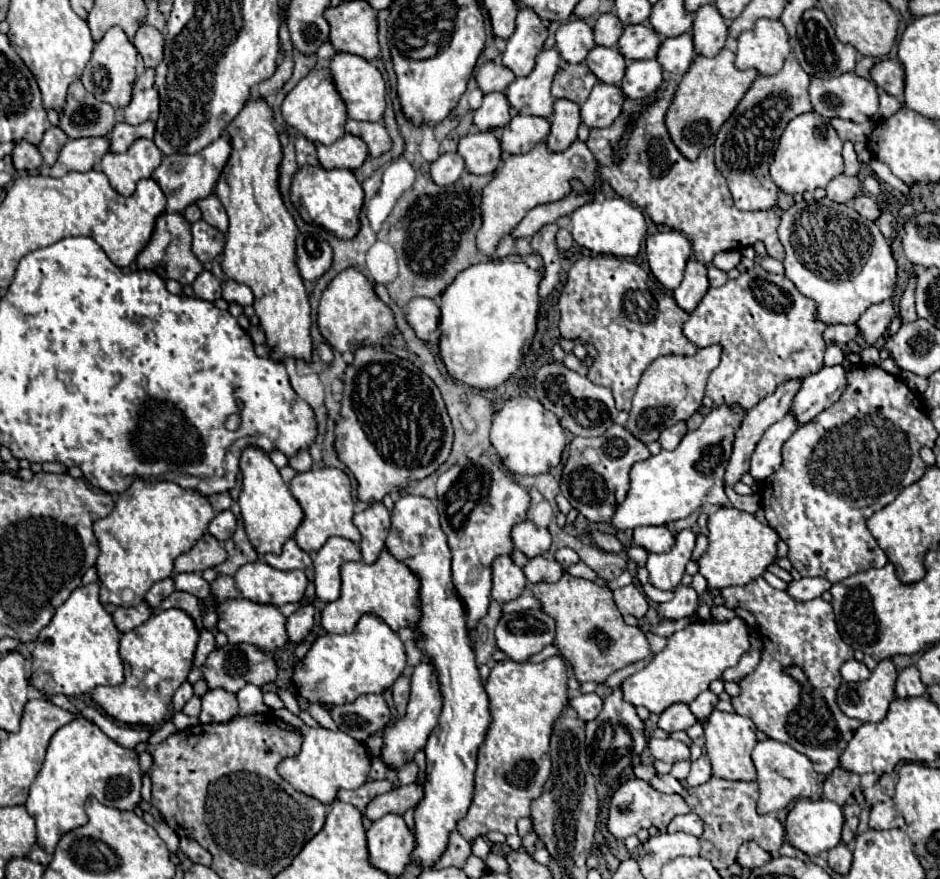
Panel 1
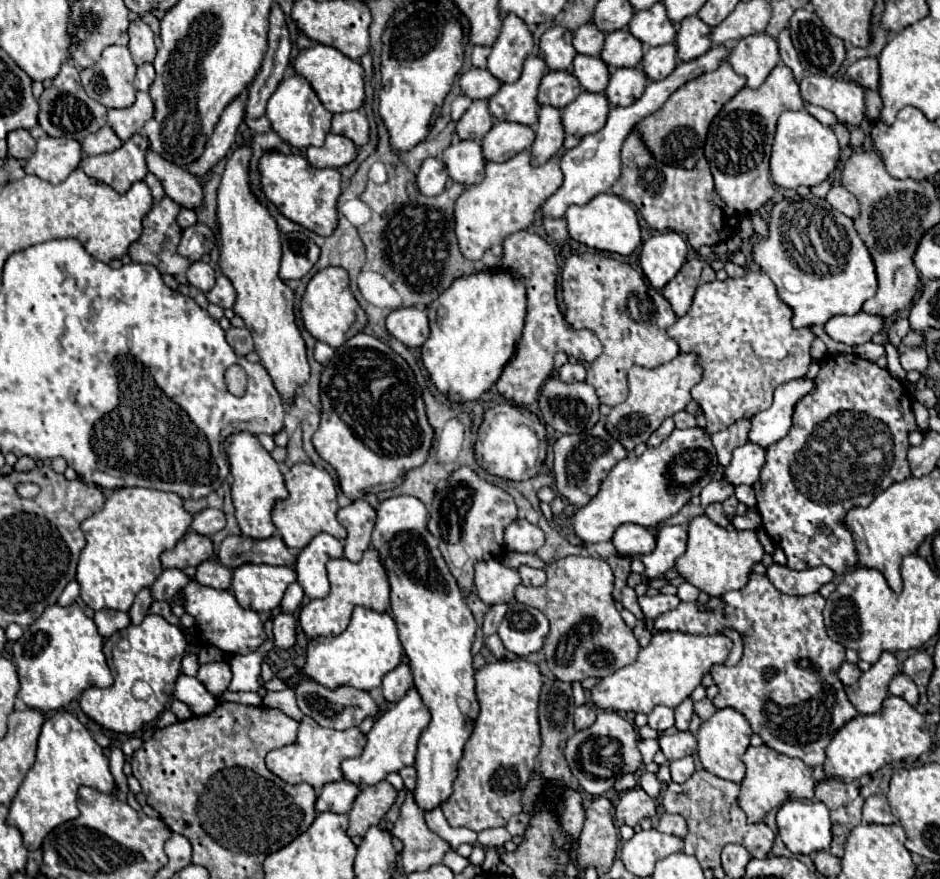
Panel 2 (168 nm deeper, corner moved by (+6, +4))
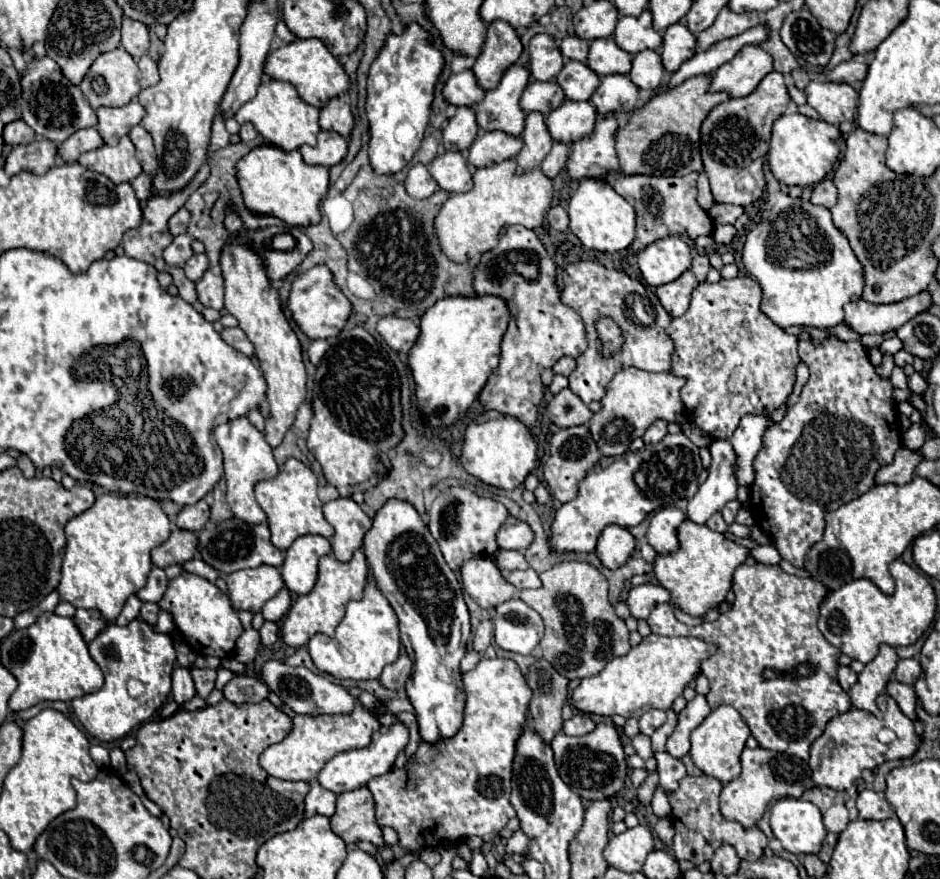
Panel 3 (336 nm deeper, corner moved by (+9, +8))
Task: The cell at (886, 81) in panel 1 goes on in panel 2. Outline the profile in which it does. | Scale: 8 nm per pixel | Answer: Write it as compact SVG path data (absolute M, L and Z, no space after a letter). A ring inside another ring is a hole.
M866 57L866 59L858 59L856 63L852 63L846 71L846 77L854 83L858 83L860 87L864 89L870 89L870 91L876 91L878 89L878 79L880 79L880 73L878 73L878 59L874 57Z

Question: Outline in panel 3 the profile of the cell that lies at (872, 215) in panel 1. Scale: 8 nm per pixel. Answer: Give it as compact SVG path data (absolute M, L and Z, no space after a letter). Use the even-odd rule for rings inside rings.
M823 179L821 183L817 183L813 187L811 201L815 205L823 205L823 207L831 209L837 203L837 187L835 187L835 183L831 179Z

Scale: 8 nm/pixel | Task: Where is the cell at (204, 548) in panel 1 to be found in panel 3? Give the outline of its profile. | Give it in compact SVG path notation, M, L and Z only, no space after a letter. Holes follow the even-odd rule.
M173 527L169 539L163 545L159 545L155 551L151 551L151 561L155 567L161 567L161 569L165 569L167 565L191 561L199 553L197 545L199 545L199 539L195 533Z

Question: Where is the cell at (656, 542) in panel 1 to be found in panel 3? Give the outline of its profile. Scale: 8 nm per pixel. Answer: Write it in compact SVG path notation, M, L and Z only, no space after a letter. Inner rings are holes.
M607 525L597 541L597 557L609 569L621 567L635 549L635 537L619 525Z

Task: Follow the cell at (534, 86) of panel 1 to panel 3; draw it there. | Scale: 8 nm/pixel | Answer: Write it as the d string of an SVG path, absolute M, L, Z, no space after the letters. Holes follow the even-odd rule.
M511 65L499 87L485 93L477 105L477 123L483 131L505 131L519 137L525 129L525 111L519 105L521 93L529 85L531 73L523 65Z

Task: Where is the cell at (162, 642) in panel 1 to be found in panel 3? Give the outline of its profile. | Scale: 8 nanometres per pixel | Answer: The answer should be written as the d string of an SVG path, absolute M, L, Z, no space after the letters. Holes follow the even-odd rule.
M141 617L133 619L129 625L119 627L117 623L107 625L107 629L89 643L89 653L105 675L105 685L89 695L73 701L73 711L85 731L99 741L113 741L127 737L131 731L139 729L149 717L165 703L171 693L171 673L175 667L175 649L167 633L159 633L153 625ZM135 677L141 679L147 689L141 697L129 697L127 681Z

